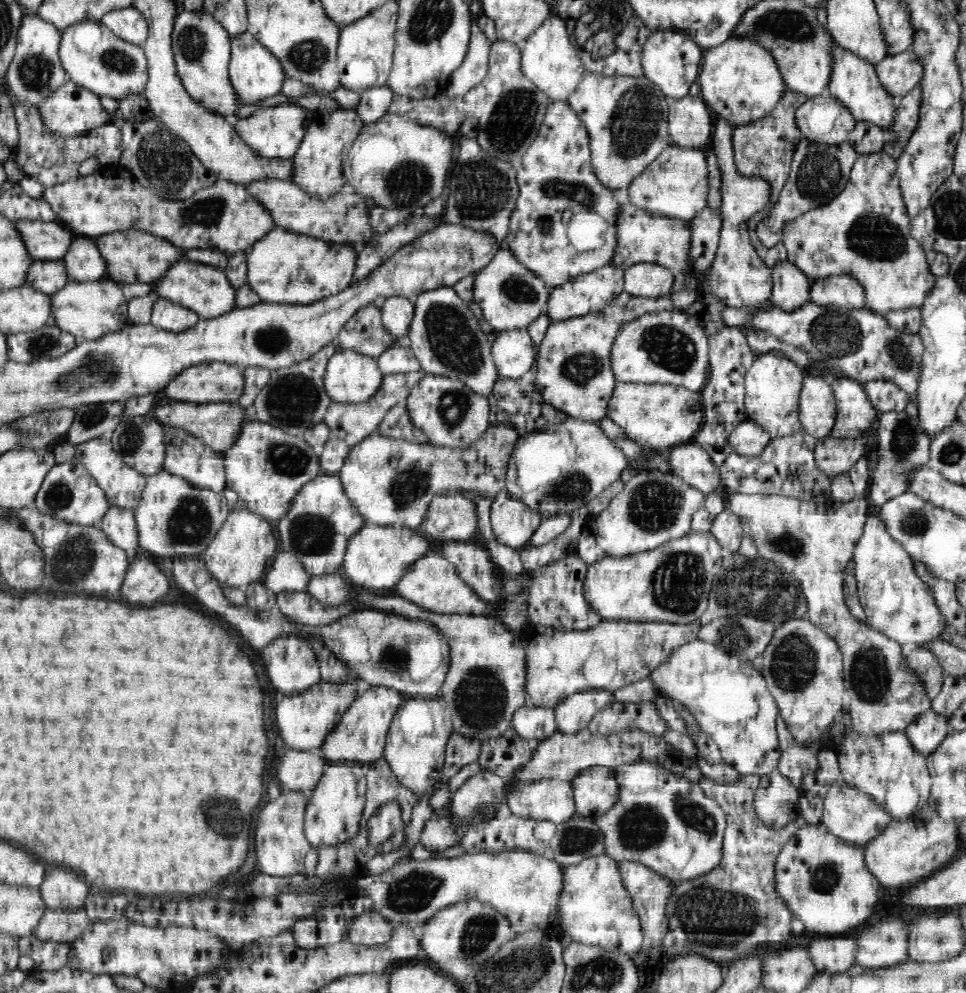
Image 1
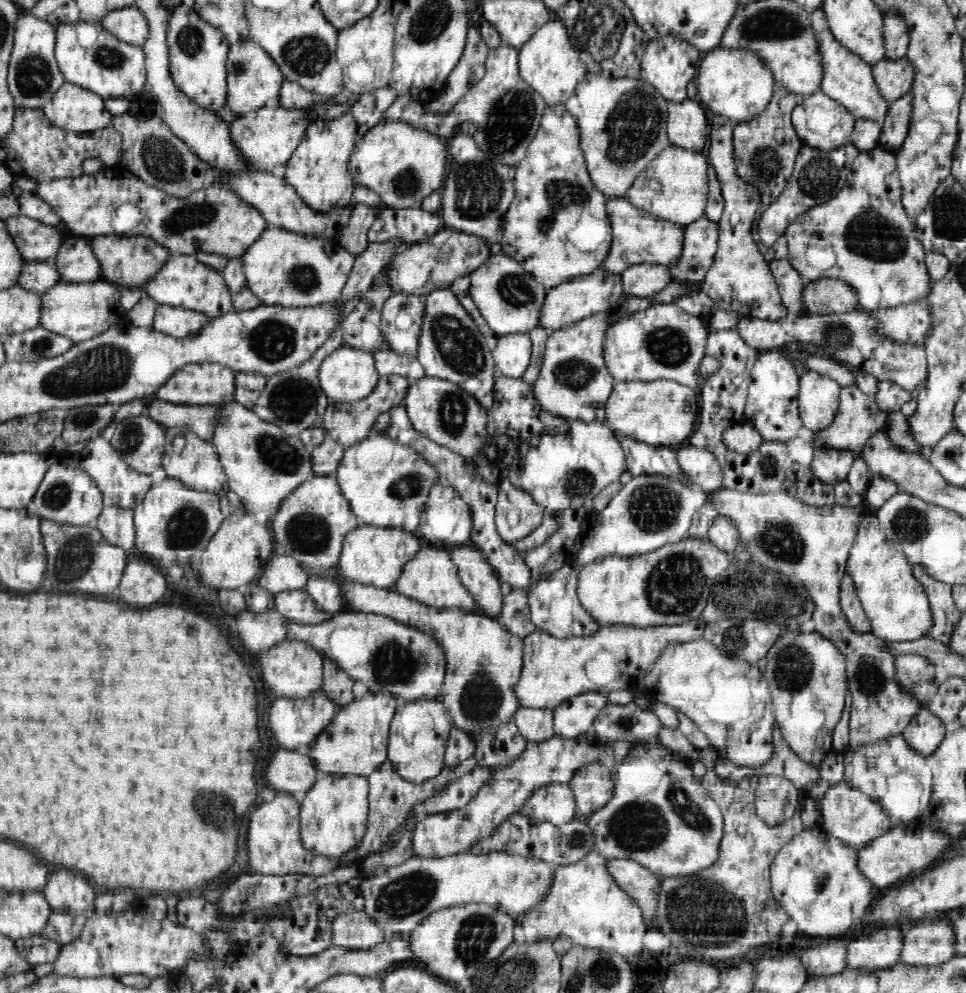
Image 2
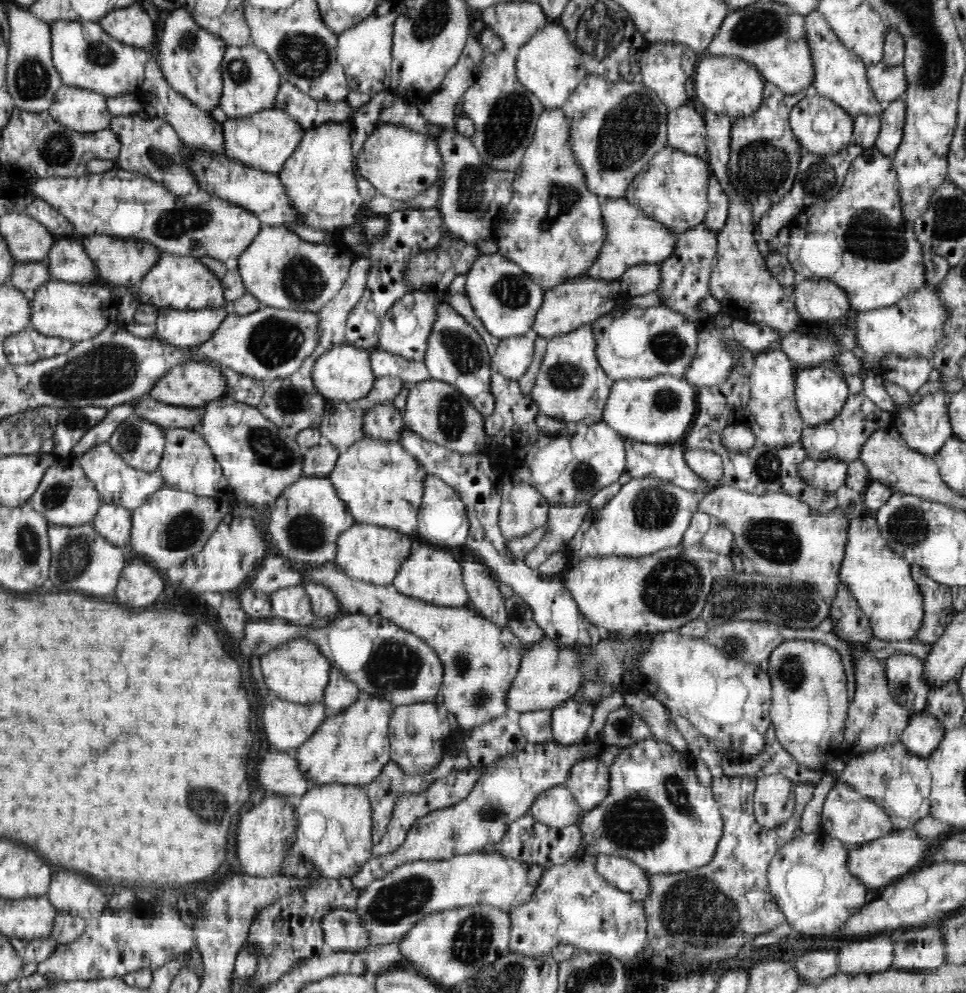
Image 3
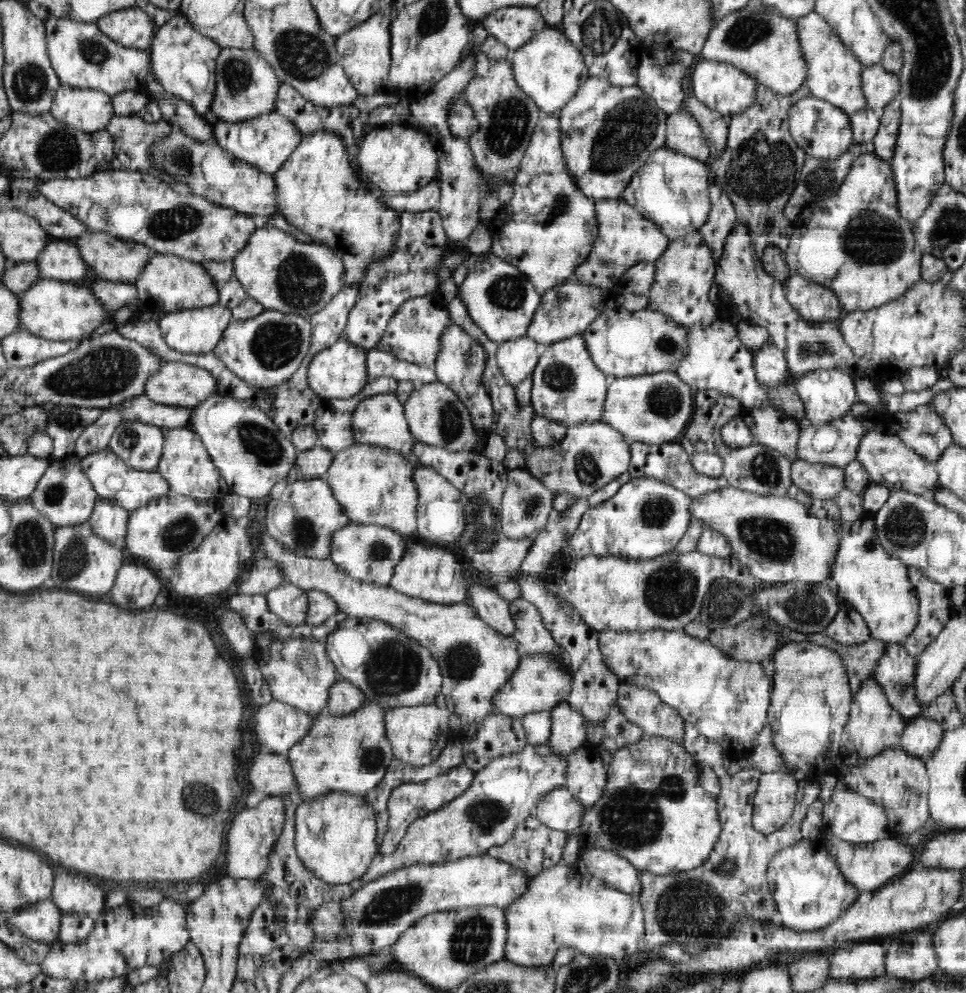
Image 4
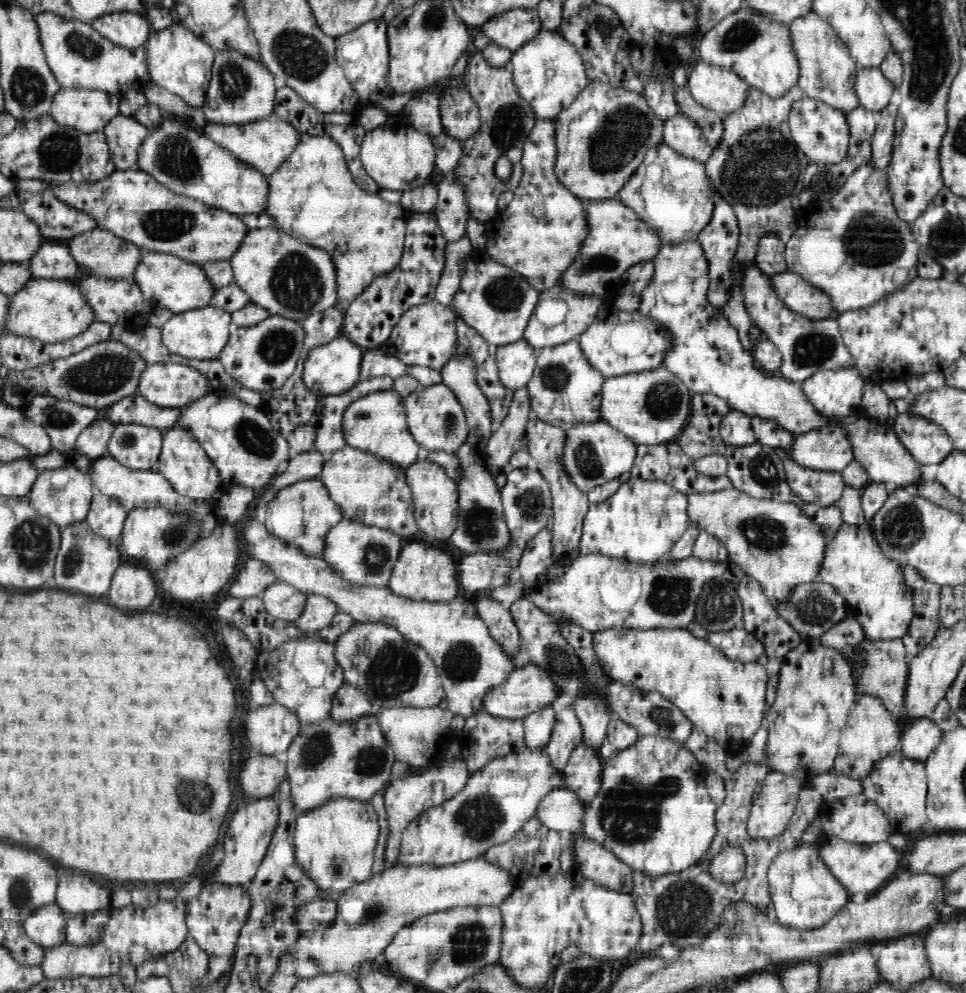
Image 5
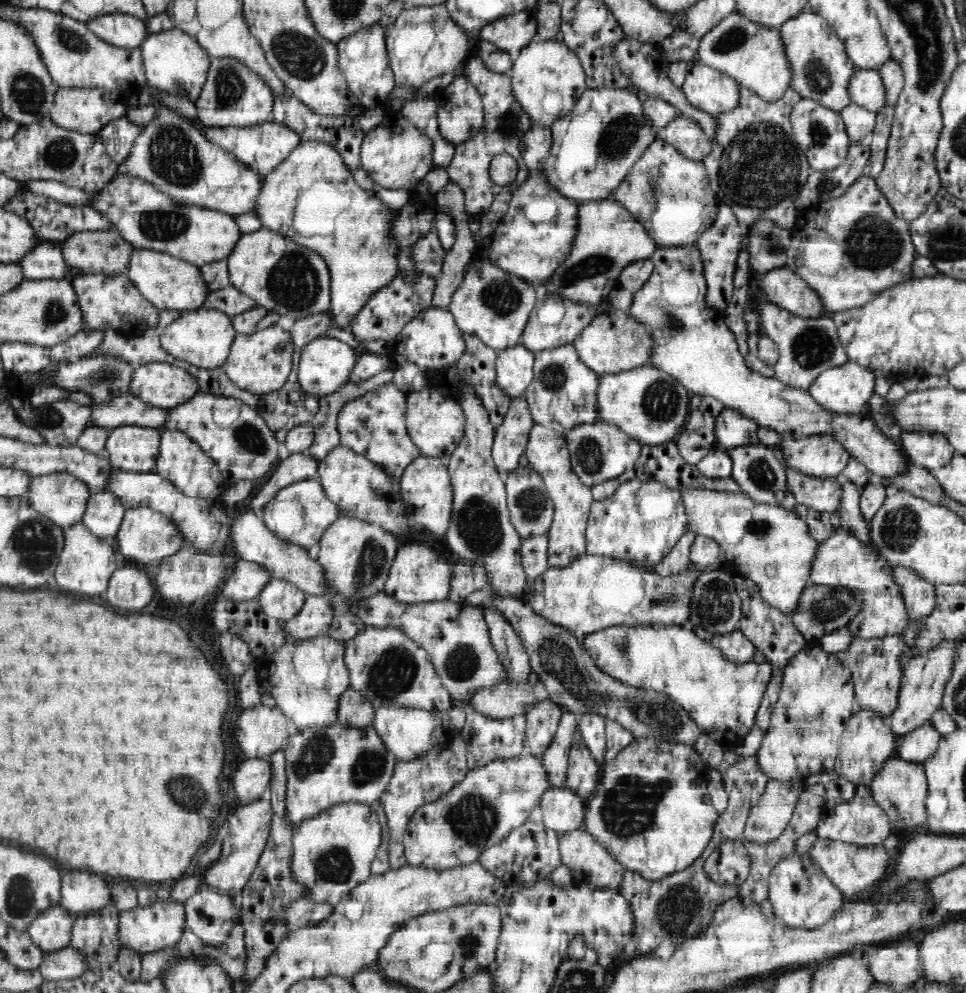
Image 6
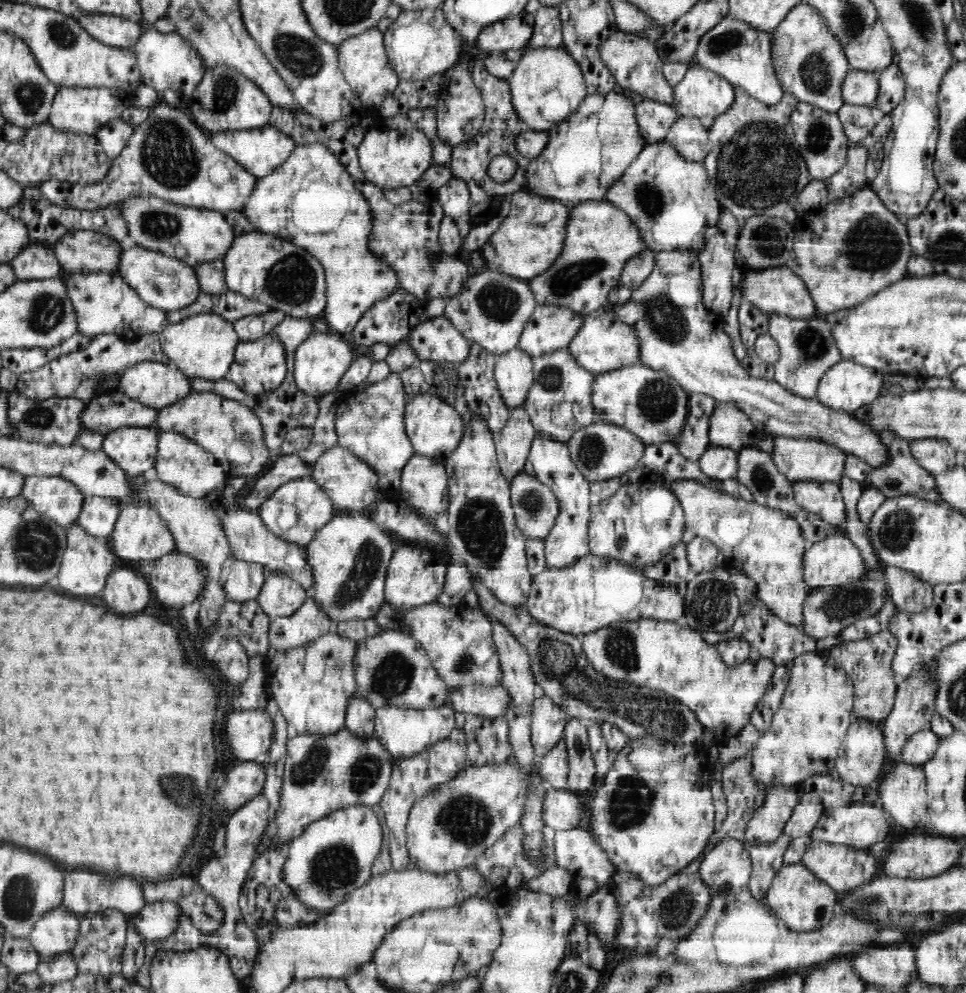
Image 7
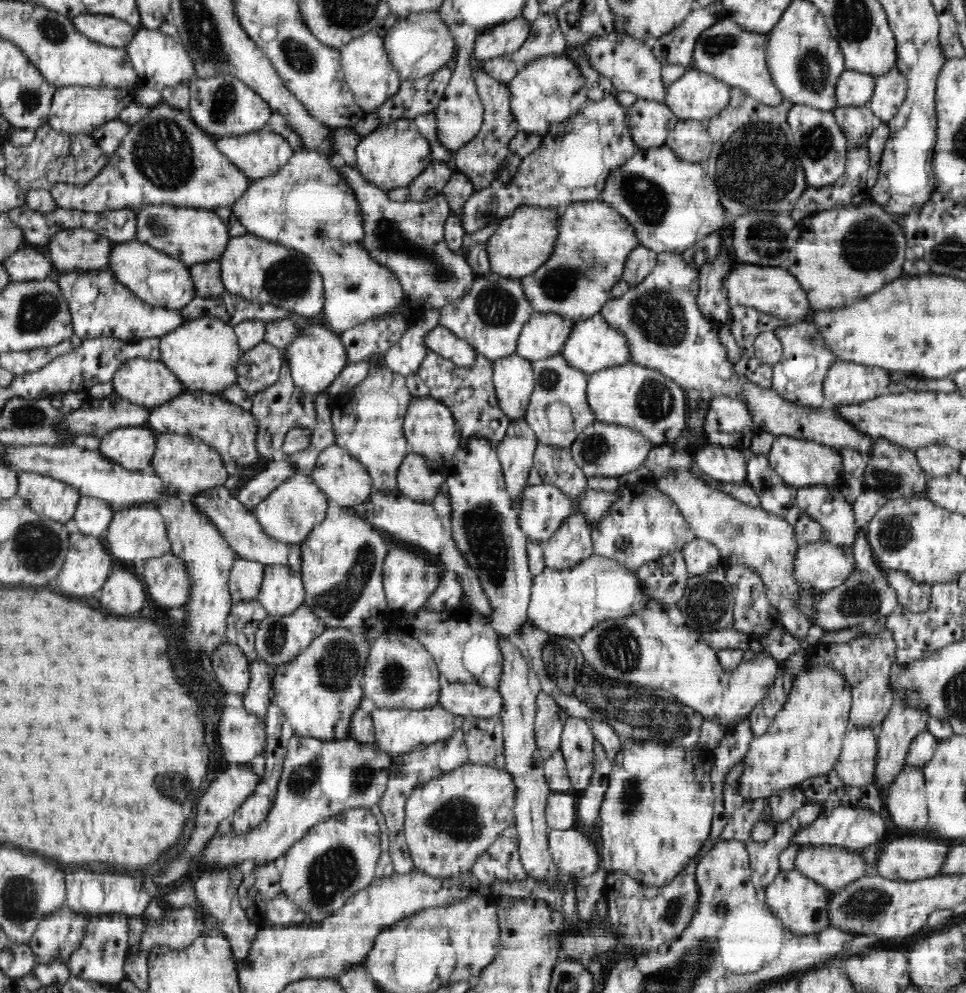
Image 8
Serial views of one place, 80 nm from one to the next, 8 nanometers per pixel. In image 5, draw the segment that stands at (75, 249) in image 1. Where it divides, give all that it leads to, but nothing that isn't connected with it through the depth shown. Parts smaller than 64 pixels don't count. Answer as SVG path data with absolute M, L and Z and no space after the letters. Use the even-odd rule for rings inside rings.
M64 241L42 243L29 258L27 266L34 279L70 280L78 274L77 264L68 252Z

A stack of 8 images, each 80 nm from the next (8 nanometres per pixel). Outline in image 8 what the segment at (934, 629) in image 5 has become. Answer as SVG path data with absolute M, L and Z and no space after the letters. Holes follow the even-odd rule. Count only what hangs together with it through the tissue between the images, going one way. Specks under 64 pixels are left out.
M888 570L886 576L888 584L896 591L896 597L899 598L904 611L923 613L929 608L931 585L917 583L904 574L904 571Z

